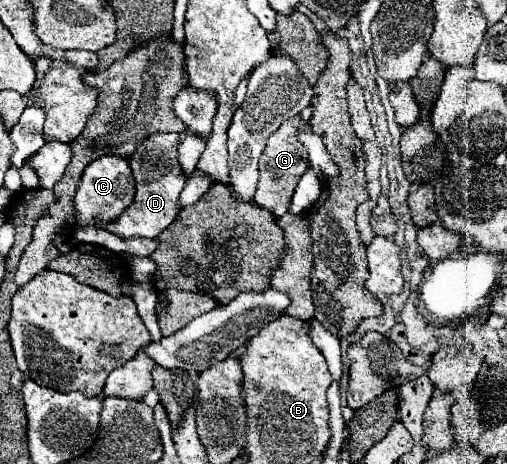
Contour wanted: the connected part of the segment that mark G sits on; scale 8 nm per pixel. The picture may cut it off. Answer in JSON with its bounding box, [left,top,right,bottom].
[255,118,309,218]

